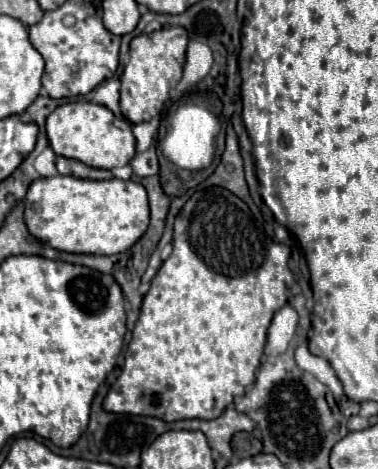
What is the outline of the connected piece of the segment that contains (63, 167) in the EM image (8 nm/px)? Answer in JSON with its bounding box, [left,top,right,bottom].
[55,157,111,179]

